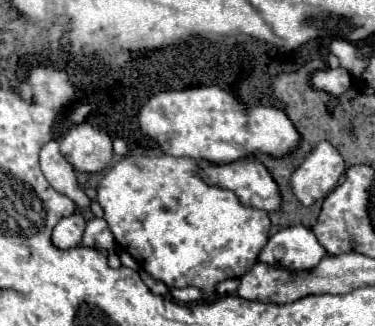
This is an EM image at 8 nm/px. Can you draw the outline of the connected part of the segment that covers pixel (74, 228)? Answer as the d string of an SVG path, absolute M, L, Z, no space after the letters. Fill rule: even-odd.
M71 214L67 218L61 218L57 226L53 228L53 244L57 248L75 248L81 244L81 236L85 230L85 218L81 214Z

